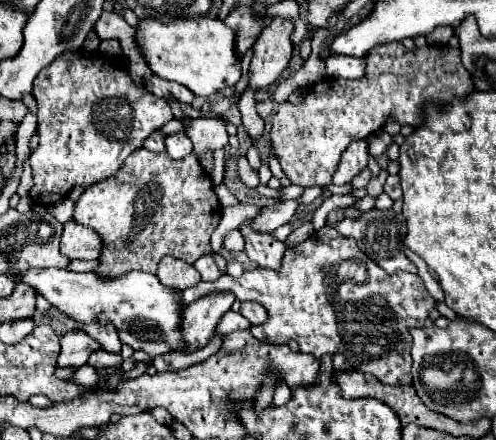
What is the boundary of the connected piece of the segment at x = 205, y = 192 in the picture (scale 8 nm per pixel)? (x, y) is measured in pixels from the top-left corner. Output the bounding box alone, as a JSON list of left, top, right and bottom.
[72,148,222,278]

